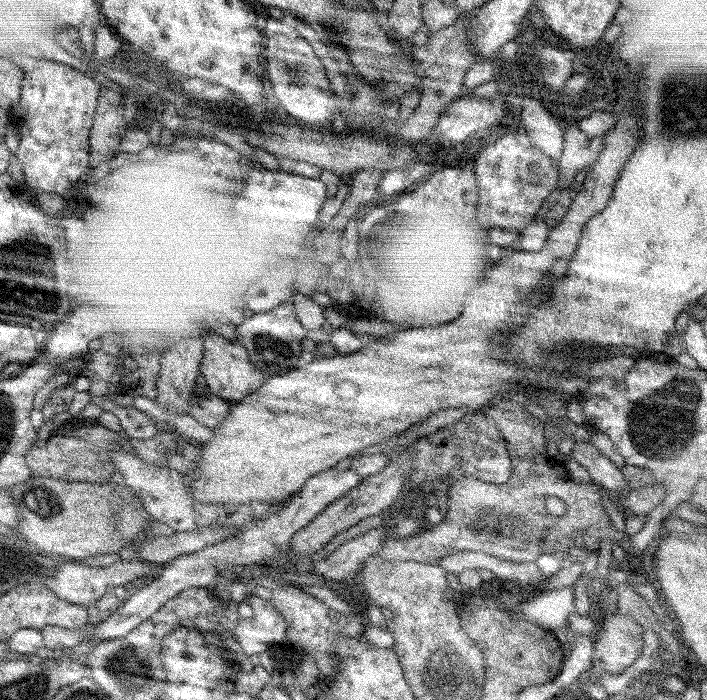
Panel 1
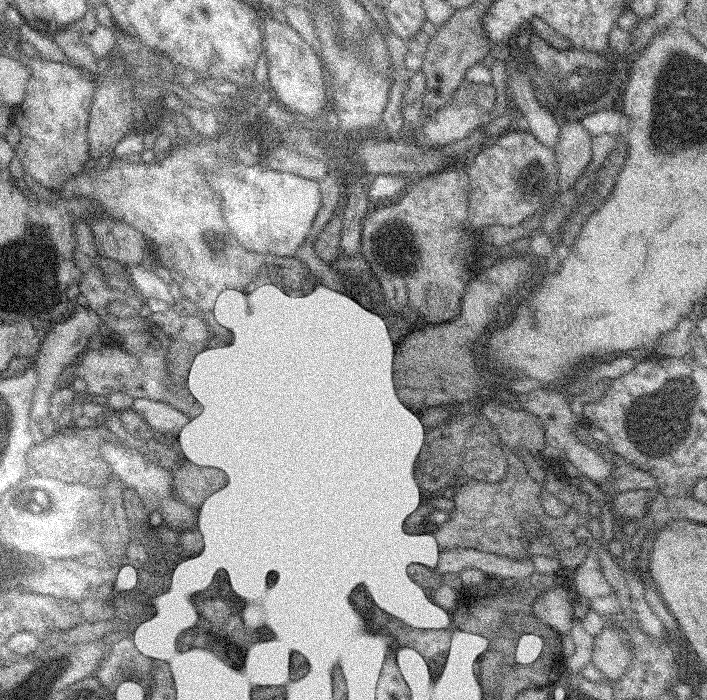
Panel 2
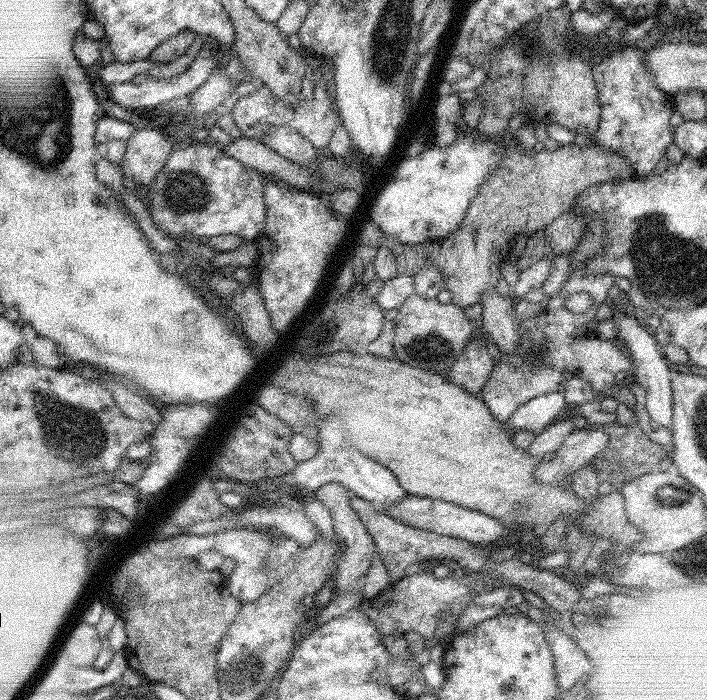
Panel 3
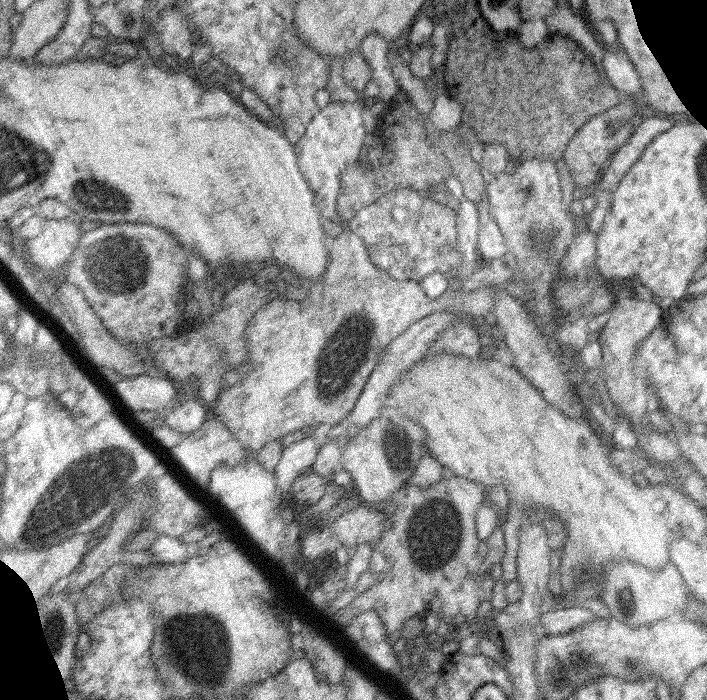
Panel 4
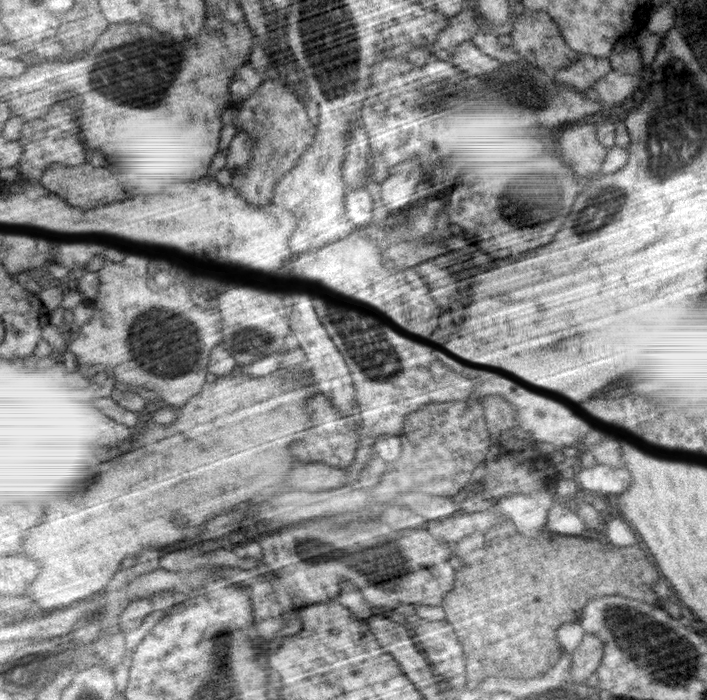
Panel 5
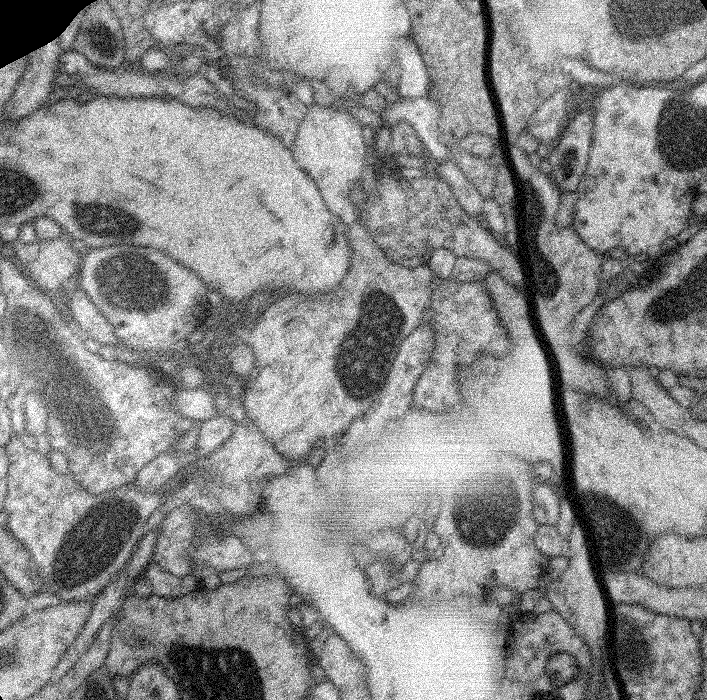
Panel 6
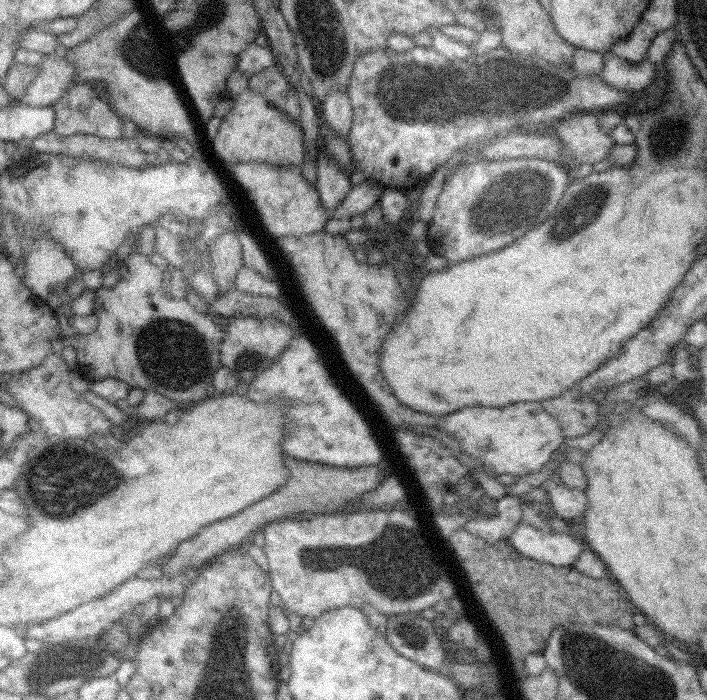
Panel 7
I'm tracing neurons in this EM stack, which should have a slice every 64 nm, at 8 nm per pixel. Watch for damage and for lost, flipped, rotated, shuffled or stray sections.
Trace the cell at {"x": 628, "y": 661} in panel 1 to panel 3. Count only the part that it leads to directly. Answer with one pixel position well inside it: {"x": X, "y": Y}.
{"x": 82, "y": 643}

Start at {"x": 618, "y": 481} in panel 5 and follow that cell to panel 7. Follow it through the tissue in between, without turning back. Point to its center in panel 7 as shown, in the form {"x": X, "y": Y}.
{"x": 567, "y": 504}

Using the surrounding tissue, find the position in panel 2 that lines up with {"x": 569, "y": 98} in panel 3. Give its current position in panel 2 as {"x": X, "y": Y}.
{"x": 114, "y": 112}

